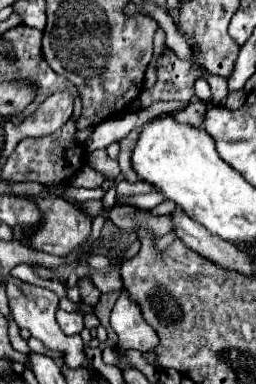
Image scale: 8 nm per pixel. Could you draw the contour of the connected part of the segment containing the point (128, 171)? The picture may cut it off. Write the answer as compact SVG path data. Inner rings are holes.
M130 132L126 138L120 140L120 158L118 158L118 162L120 162L122 174L124 174L126 180L130 180L130 182L138 182L138 180L140 180L138 174L132 170L132 164L130 164L130 156L132 156L132 150L134 150L136 140L138 140L138 132Z

